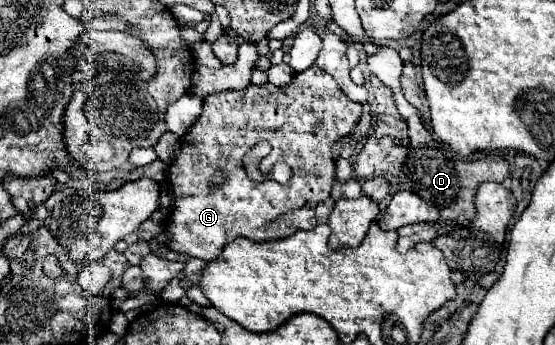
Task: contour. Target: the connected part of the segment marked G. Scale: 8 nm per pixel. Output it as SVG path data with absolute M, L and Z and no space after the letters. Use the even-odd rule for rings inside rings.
M318 66L308 68L292 78L290 84L278 88L272 84L266 86L248 86L238 92L218 92L210 94L204 102L204 110L200 120L180 138L180 154L176 164L170 164L168 180L174 192L172 212L166 220L166 232L170 234L168 248L174 252L188 254L192 258L200 258L204 262L214 262L226 244L234 238L250 238L256 242L266 240L282 240L292 236L296 230L312 230L318 222L314 218L314 210L320 202L330 198L330 188L334 184L334 158L330 154L330 144L352 132L356 122L360 120L362 106L352 102L336 84L336 80L320 70ZM258 142L270 142L272 152L260 160L260 172L268 174L278 160L284 160L292 166L292 180L288 184L278 184L272 180L252 182L246 176L242 166L242 158L250 152ZM216 170L224 170L228 174L226 182L218 190L210 190L208 182Z

